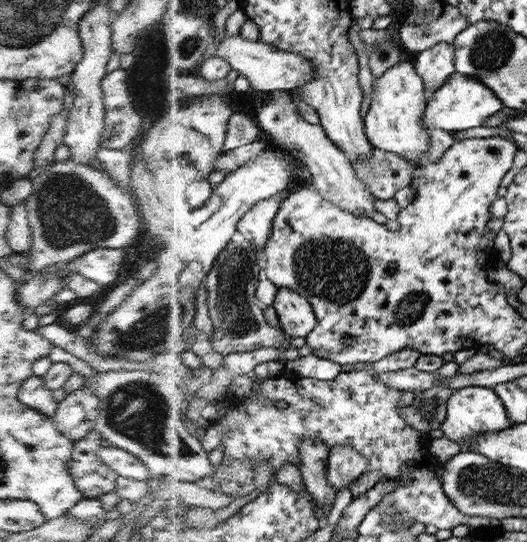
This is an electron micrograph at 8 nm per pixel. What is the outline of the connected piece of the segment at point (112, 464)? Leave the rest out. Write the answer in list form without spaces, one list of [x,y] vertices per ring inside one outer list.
[[[101,446],[97,450],[100,460],[107,465],[110,471],[115,471],[118,476],[125,476],[136,480],[147,480],[150,469],[132,453],[115,446]]]

